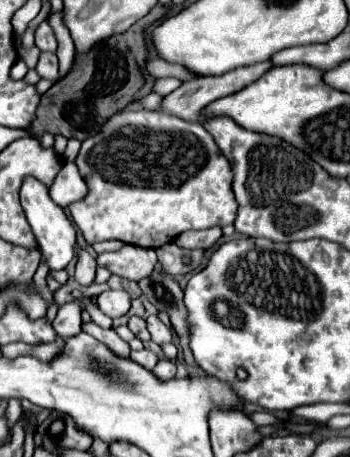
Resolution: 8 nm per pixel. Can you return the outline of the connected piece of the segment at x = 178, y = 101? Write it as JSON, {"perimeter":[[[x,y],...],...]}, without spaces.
{"perimeter":[[[267,60],[267,62],[263,62],[263,64],[251,64],[251,66],[247,66],[247,68],[235,68],[235,70],[227,72],[227,74],[221,74],[221,76],[201,76],[201,78],[195,78],[195,80],[191,80],[191,82],[183,82],[181,88],[177,88],[173,94],[165,96],[163,110],[169,112],[169,114],[179,116],[179,118],[183,118],[183,120],[199,122],[203,110],[205,110],[211,102],[215,102],[215,100],[219,100],[219,98],[223,98],[223,96],[229,96],[229,94],[239,92],[241,88],[245,88],[245,86],[249,86],[251,82],[259,80],[259,78],[261,78],[267,70],[271,70],[271,68],[273,68],[273,62]]]}

